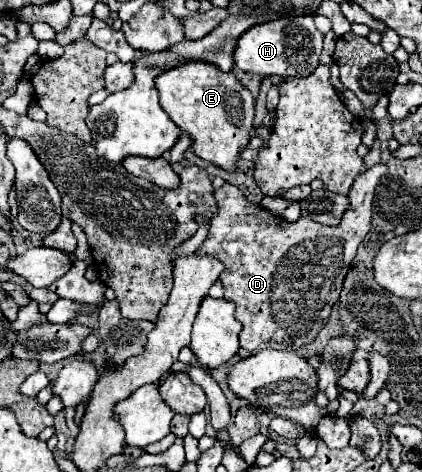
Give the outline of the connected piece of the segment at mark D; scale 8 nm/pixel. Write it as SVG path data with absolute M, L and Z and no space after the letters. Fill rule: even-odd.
M374 165L366 173L356 177L352 185L352 193L348 195L350 207L344 211L340 225L334 227L326 227L322 223L304 217L300 217L294 223L288 223L282 217L270 215L262 205L250 203L240 191L240 187L232 183L224 183L224 187L216 189L214 197L216 197L218 211L214 213L216 217L212 217L208 237L198 247L198 253L216 255L226 267L224 273L220 275L220 281L224 287L224 299L236 303L236 319L242 323L242 331L240 331L242 349L254 353L268 343L300 347L314 341L318 331L328 321L334 303L338 301L342 281L348 273L348 265L354 259L358 245L364 241L366 233L370 231L374 191L384 175L386 175L386 167Z

